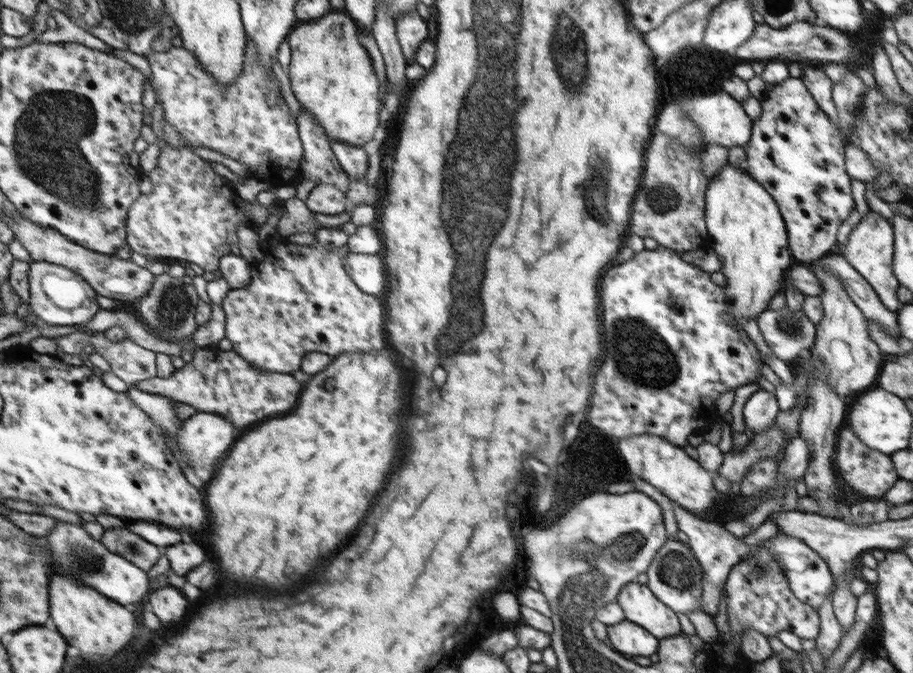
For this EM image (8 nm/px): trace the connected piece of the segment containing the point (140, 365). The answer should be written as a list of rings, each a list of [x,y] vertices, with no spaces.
[[[96,333],[92,335],[89,351],[94,349],[105,357],[113,372],[130,388],[136,383],[158,377],[157,352],[144,348],[134,339],[114,342],[108,339],[106,333]]]

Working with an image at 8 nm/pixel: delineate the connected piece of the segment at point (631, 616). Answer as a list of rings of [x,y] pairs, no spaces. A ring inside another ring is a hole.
[[[627,584],[620,591],[617,603],[624,611],[624,618],[630,622],[642,625],[654,637],[664,639],[680,635],[678,618],[668,605],[655,595],[648,584]]]

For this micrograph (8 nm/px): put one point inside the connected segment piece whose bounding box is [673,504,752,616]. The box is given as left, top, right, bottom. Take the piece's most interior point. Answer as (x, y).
(717, 551)

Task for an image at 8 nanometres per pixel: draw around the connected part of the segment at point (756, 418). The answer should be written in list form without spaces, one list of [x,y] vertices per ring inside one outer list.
[[[760,388],[746,401],[743,420],[753,433],[764,432],[774,424],[779,410],[776,394]]]

